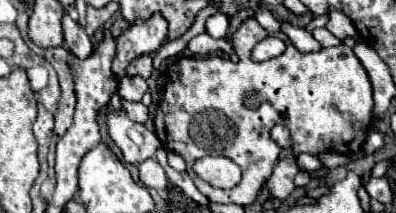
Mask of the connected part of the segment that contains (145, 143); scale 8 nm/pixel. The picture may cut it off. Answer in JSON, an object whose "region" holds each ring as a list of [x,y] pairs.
{"region":[[[113,111],[107,113],[109,123],[109,135],[111,141],[121,149],[127,163],[141,163],[155,155],[155,151],[161,147],[161,141],[153,131],[147,131],[145,125],[139,125],[127,117],[125,111]]]}

